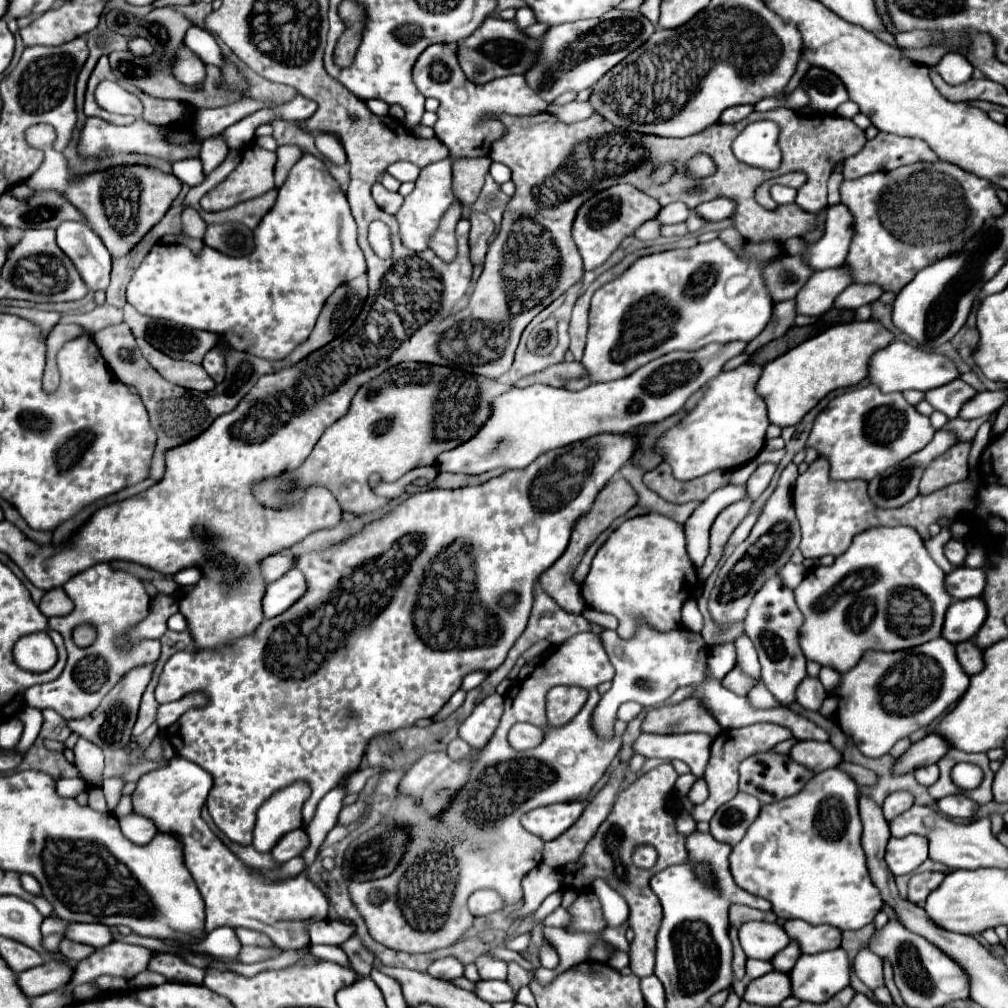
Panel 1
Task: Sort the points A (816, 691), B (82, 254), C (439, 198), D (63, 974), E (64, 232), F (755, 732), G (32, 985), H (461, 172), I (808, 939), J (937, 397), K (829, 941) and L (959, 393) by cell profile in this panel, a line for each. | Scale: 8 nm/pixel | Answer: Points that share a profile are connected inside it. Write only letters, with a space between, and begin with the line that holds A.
A
B E
C
D G
F
H
I K
J L

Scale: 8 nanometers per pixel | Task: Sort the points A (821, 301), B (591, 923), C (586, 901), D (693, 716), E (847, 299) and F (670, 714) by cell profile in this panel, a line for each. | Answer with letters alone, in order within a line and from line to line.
A
B C
D F
E

